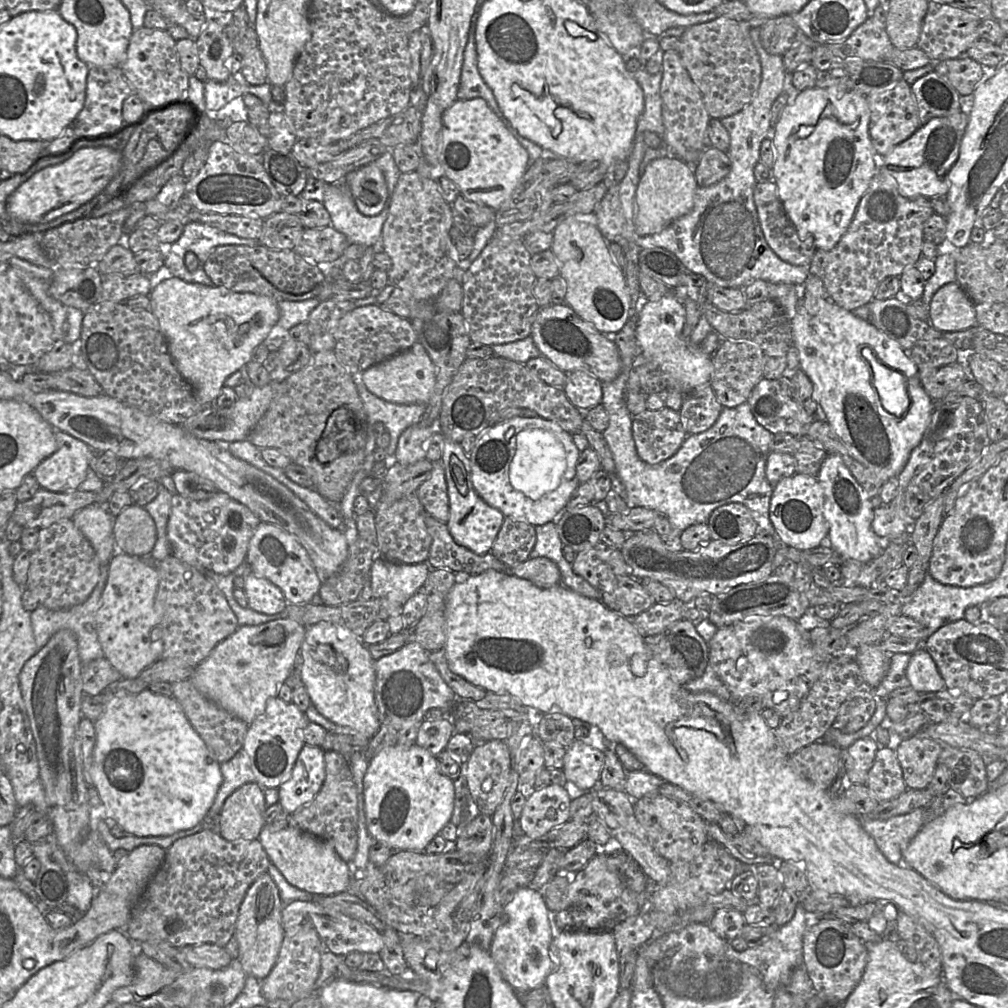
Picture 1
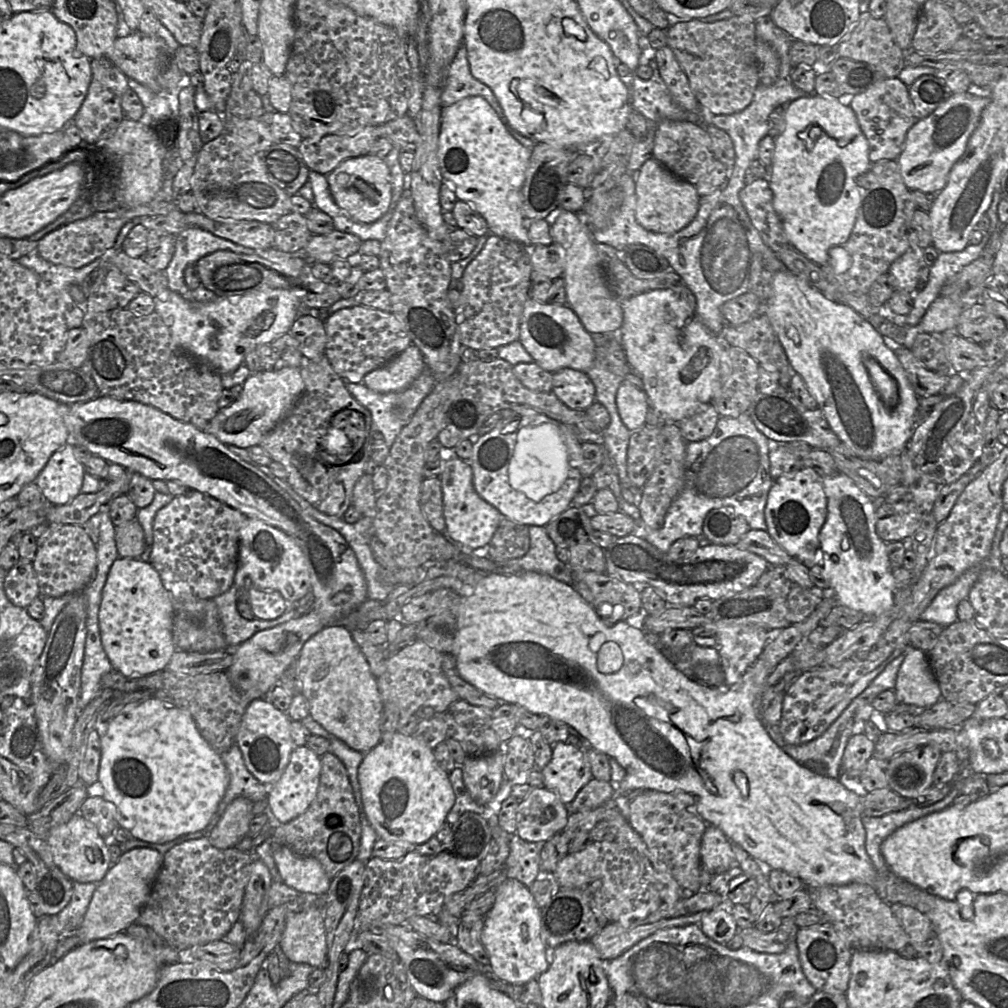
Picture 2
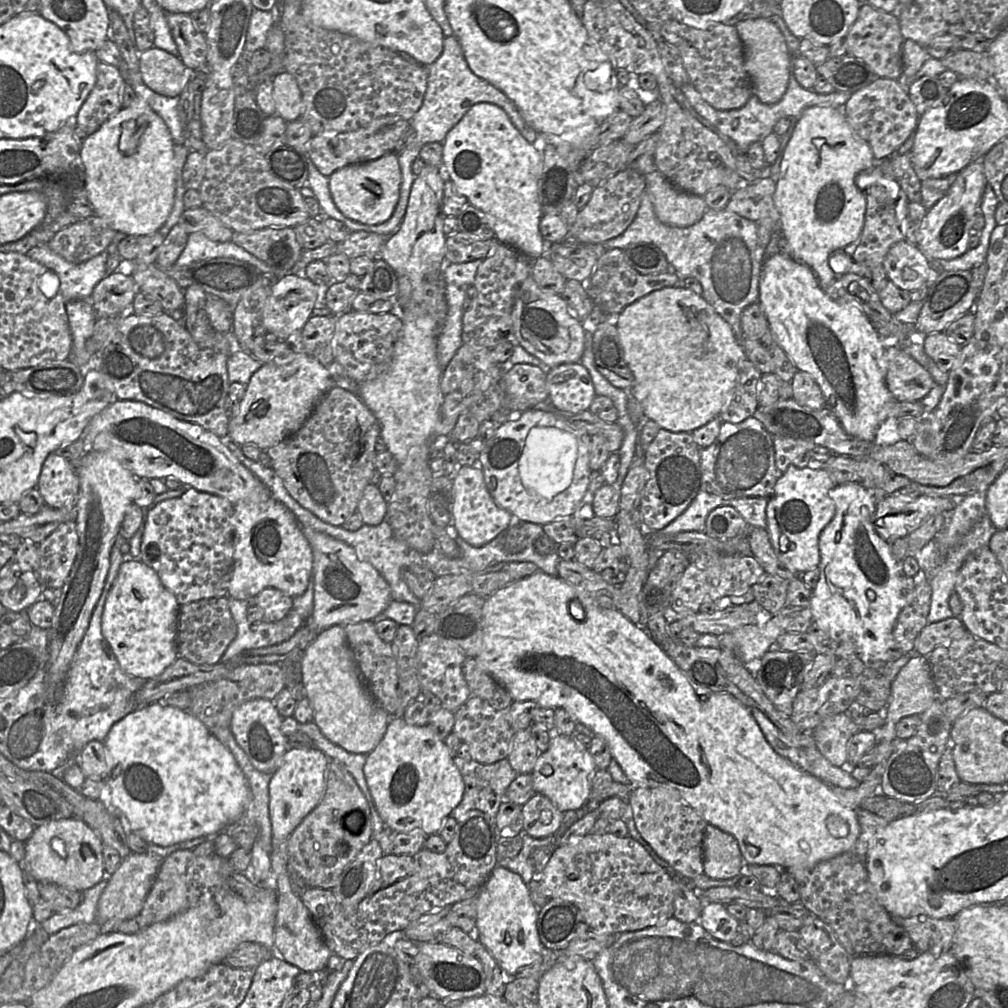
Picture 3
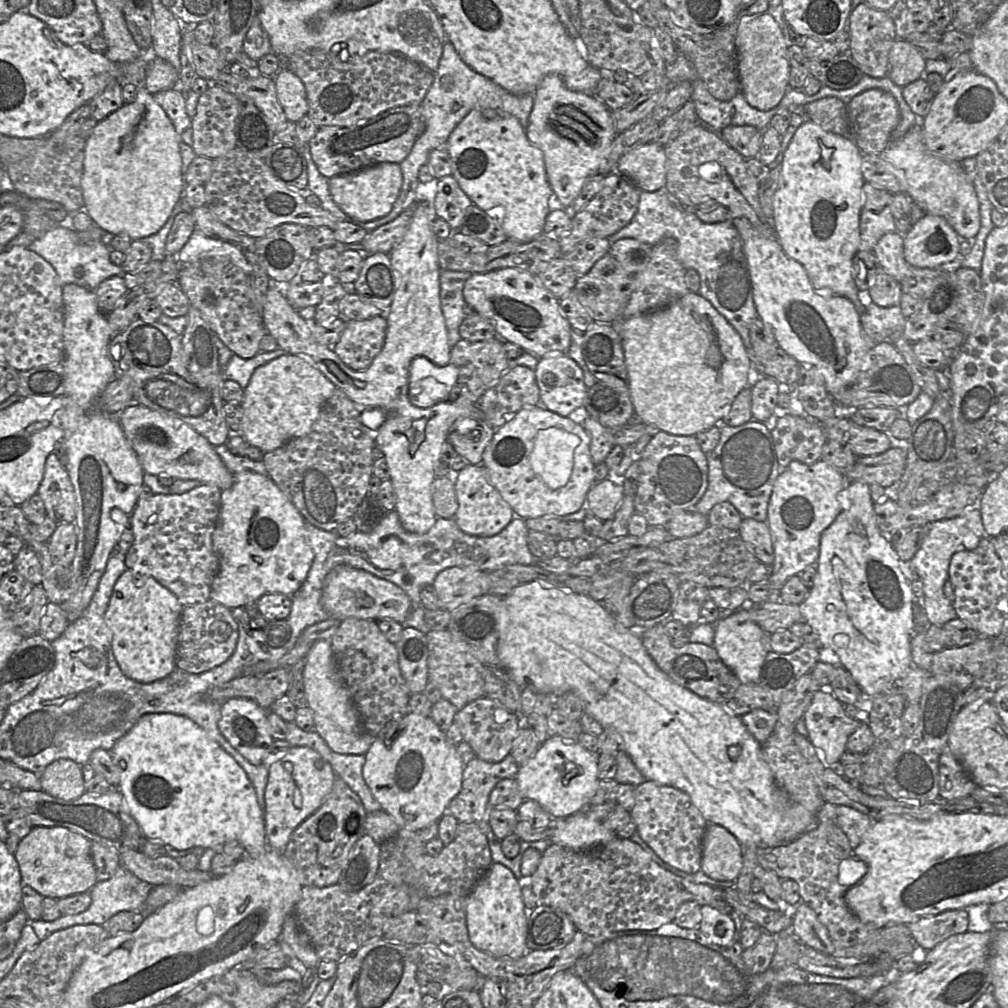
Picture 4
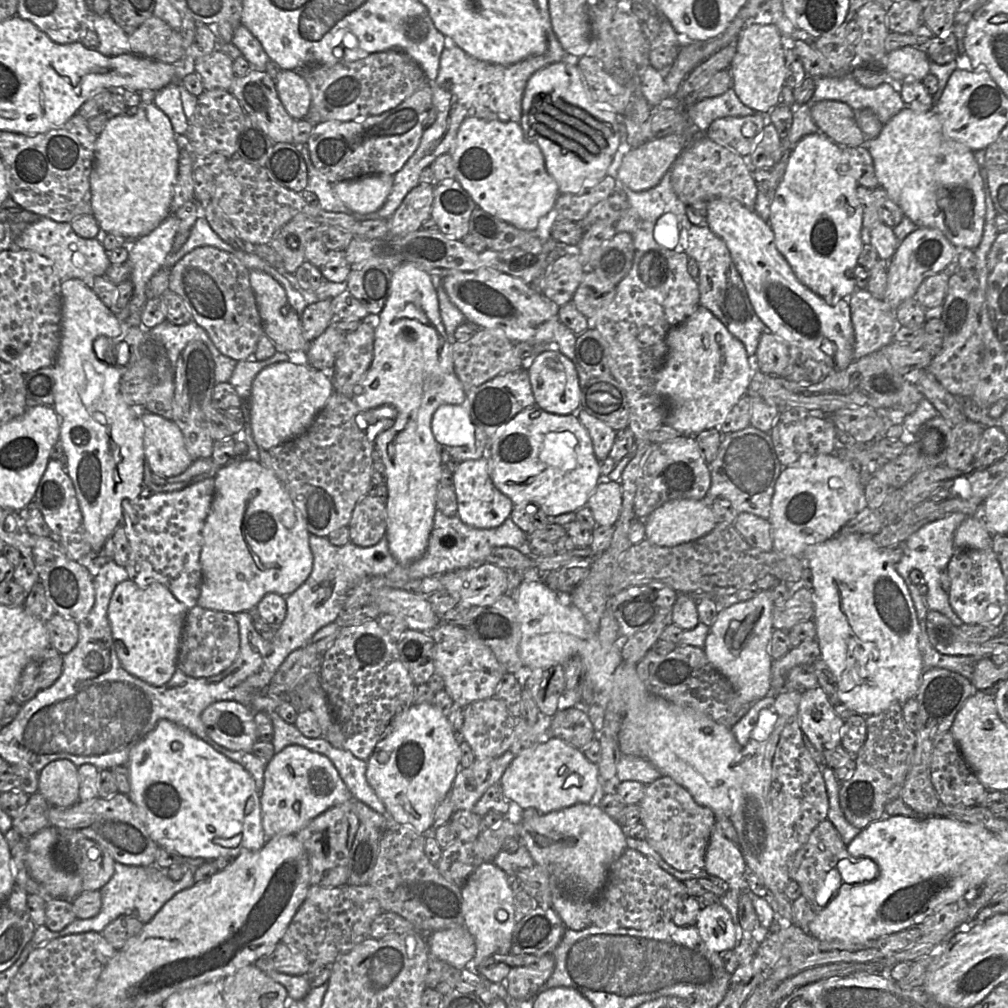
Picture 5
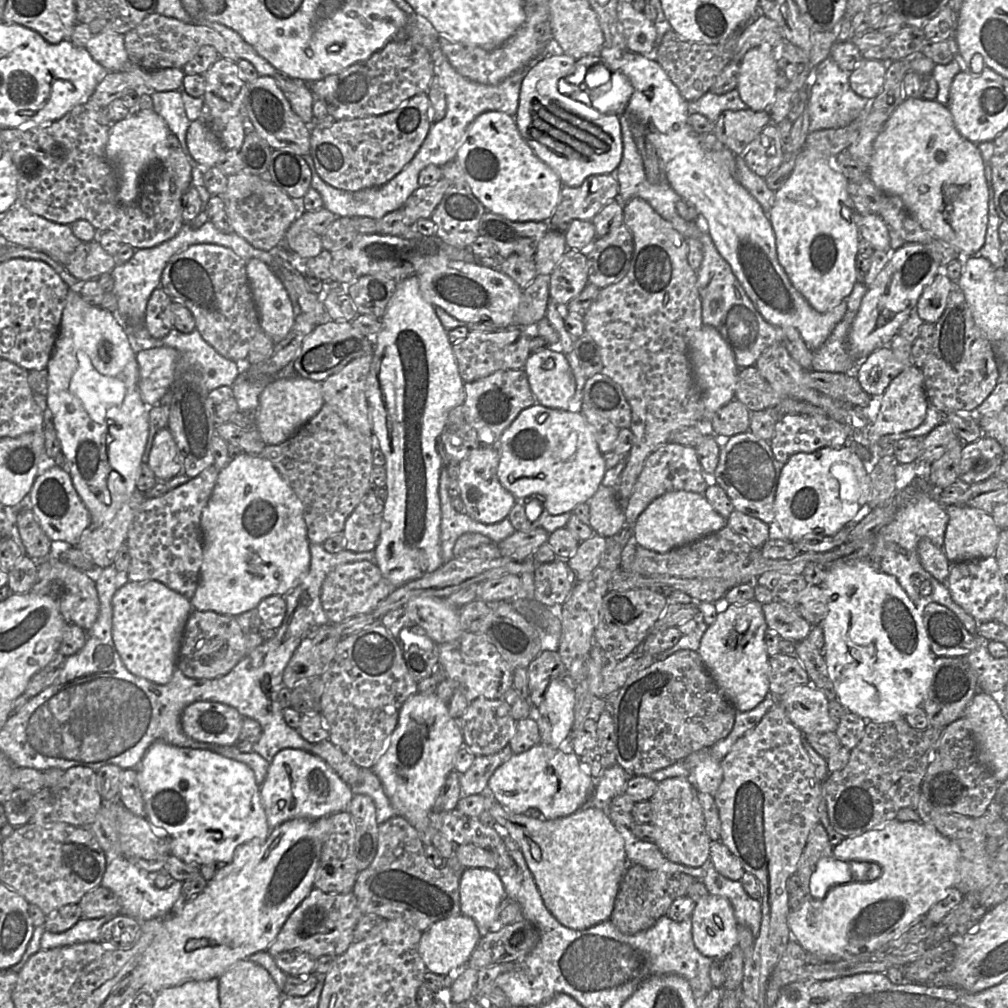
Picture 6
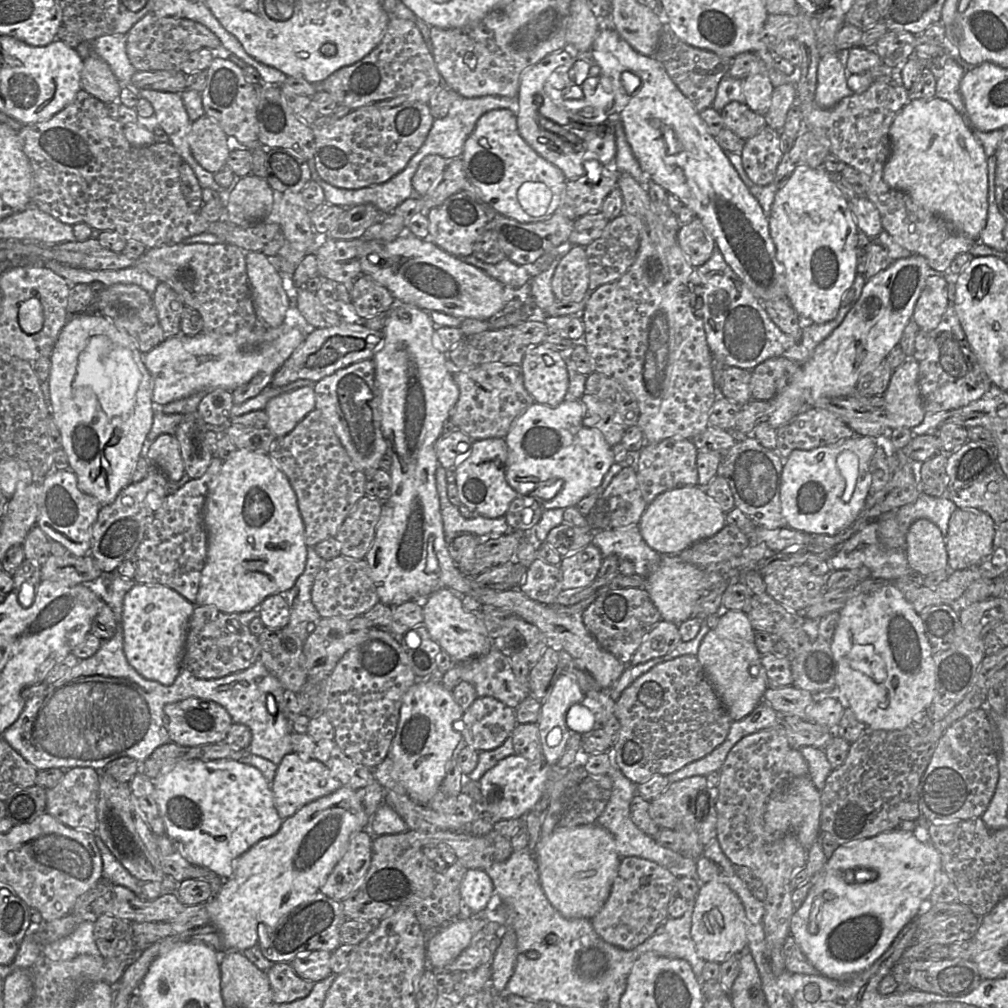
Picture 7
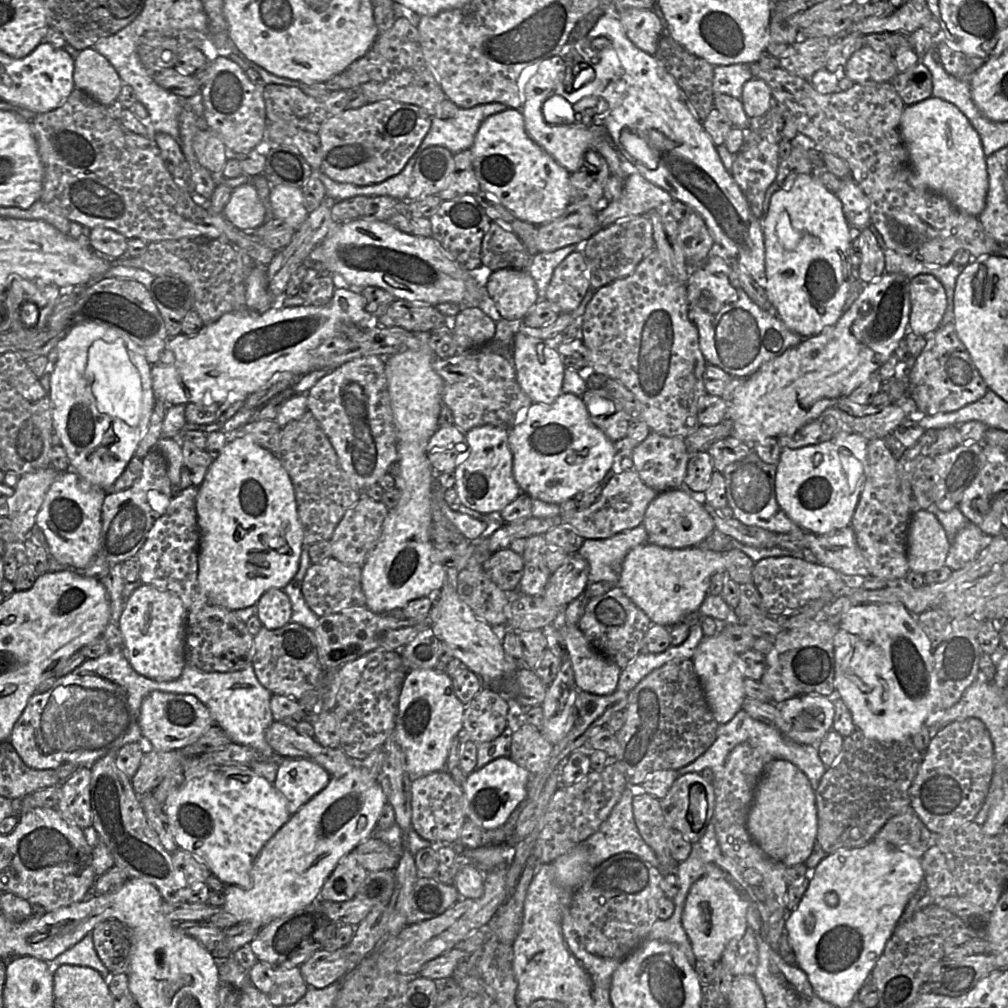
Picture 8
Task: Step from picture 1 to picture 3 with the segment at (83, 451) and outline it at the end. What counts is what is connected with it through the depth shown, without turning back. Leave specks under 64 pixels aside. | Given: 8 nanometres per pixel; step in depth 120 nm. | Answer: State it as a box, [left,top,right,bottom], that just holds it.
[37,452,79,511]

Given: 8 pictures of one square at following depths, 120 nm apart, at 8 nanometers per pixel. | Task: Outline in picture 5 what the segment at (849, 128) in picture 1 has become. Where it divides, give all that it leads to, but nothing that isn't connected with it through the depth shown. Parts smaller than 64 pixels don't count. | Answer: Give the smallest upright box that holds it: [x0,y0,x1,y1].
[769,131,864,298]

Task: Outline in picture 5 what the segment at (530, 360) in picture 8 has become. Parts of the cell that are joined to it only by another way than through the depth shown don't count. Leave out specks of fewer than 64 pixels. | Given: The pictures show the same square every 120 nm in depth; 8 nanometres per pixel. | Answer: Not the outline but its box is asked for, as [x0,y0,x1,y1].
[528,351,582,415]

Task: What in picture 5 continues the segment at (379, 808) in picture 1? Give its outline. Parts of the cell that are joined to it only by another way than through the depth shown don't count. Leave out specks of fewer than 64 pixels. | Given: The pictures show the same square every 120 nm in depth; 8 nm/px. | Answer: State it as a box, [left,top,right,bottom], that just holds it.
[366,704,460,835]

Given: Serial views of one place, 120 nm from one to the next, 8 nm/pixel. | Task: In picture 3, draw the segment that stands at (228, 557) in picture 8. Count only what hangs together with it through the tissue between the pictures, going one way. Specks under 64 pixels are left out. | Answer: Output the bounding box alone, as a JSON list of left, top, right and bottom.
[228,497,313,600]

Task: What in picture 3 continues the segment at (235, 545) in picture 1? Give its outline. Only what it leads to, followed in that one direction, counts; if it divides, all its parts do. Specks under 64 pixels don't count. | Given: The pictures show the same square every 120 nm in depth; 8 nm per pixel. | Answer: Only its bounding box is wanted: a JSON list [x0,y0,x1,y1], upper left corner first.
[139,487,234,606]

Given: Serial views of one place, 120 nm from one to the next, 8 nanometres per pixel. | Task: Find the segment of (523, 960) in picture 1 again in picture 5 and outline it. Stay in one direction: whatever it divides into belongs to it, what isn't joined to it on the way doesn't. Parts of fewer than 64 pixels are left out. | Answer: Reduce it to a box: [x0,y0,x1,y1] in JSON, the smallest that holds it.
[461,862,517,970]

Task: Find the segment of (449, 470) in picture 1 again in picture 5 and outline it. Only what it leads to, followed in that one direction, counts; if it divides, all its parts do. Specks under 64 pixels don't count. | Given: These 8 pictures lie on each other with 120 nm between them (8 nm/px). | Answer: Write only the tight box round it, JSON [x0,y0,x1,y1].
[453,457,514,529]

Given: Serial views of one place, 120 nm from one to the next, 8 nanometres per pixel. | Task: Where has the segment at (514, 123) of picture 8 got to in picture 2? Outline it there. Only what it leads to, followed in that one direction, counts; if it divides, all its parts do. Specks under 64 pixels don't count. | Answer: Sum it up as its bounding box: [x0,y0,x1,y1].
[439,96,533,247]

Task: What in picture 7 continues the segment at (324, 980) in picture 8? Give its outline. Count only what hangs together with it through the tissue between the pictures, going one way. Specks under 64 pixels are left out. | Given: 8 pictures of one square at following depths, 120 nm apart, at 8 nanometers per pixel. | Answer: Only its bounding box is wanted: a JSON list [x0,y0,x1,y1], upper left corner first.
[289,951,332,983]

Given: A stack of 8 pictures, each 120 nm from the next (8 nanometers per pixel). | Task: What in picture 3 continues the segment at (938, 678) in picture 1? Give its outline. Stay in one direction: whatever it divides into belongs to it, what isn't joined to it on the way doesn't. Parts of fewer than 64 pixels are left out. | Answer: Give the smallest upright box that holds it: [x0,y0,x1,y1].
[874,656,937,743]

